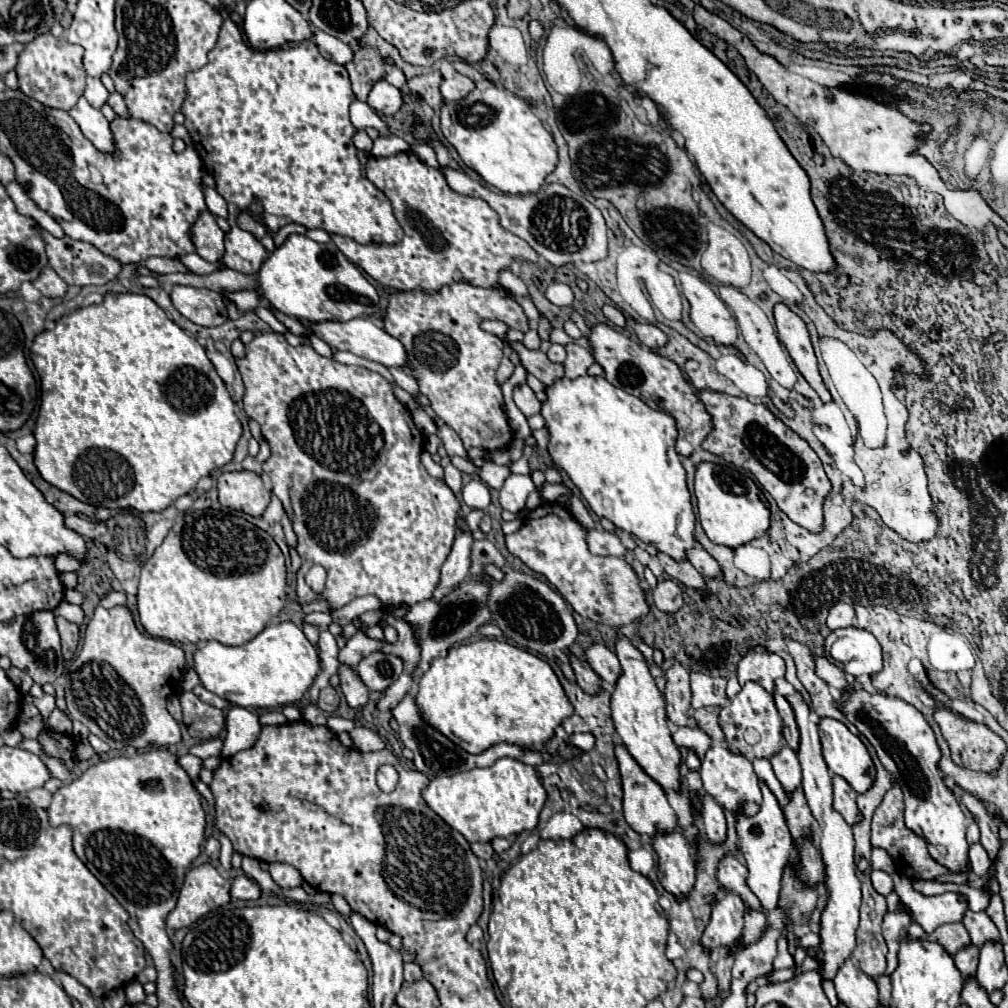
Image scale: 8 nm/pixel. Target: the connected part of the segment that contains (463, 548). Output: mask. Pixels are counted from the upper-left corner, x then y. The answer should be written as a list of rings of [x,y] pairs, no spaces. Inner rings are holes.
[[[458,520],[460,534],[456,536],[452,552],[446,558],[444,566],[442,566],[440,582],[436,584],[432,600],[442,600],[446,594],[450,594],[454,588],[458,588],[458,584],[462,584],[468,578],[468,570],[470,570],[470,546],[472,546],[474,540],[472,540],[470,532],[462,532],[462,528],[464,528],[464,522]]]

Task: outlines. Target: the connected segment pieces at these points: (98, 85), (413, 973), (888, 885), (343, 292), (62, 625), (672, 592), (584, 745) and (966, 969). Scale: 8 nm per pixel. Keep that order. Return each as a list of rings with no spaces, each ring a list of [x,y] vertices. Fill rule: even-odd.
[[[86,78],[86,90],[84,90],[84,98],[94,106],[94,108],[102,108],[108,102],[108,90],[104,88],[104,84],[98,78]]]
[[[404,964],[404,980],[406,982],[414,982],[414,980],[422,980],[424,974],[422,974],[422,968],[418,964]]]
[[[872,870],[872,886],[884,896],[888,896],[894,890],[890,874],[886,874],[884,870]]]
[[[290,234],[260,266],[258,284],[264,298],[282,314],[300,320],[352,320],[380,312],[376,288],[332,244],[316,244],[308,236]]]
[[[56,618],[58,624],[58,632],[62,638],[62,654],[66,660],[70,660],[78,648],[78,640],[80,640],[80,628],[74,622],[68,622],[66,618]]]
[[[674,580],[658,582],[658,586],[654,590],[654,604],[662,612],[676,612],[684,604],[678,582],[674,582]]]
[[[572,734],[572,736],[568,736],[568,744],[574,744],[578,748],[582,748],[584,752],[590,752],[590,748],[594,748],[594,736],[590,736],[590,734]]]
[[[968,944],[966,948],[960,948],[954,954],[956,968],[962,972],[962,976],[972,976],[976,972],[978,956],[980,956],[980,948],[974,948],[974,944]]]

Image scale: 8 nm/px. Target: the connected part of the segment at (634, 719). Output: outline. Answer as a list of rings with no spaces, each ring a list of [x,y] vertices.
[[[620,636],[616,642],[616,656],[622,664],[622,676],[616,682],[616,688],[612,692],[612,720],[616,726],[616,732],[622,740],[622,744],[628,748],[628,752],[634,756],[638,766],[652,778],[662,784],[662,788],[680,792],[680,762],[682,754],[680,748],[672,740],[672,732],[668,728],[668,718],[664,710],[664,698],[660,690],[654,684],[654,678],[650,676],[648,664],[644,656],[638,652],[634,642],[626,636]]]

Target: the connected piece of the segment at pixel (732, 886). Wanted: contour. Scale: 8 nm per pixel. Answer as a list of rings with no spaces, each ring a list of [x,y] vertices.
[[[726,856],[718,866],[718,880],[724,888],[738,892],[744,904],[752,910],[762,910],[758,898],[746,886],[746,866],[736,856]]]

